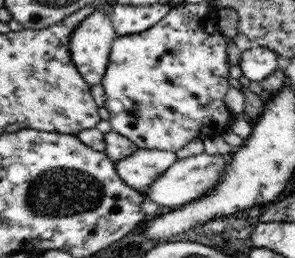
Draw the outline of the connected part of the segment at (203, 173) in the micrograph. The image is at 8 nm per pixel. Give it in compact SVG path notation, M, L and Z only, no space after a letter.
M201 153L185 159L178 159L170 168L167 168L156 182L151 184L150 190L145 192L148 200L160 205L162 210L172 210L184 204L194 203L203 199L204 195L215 190L220 184L228 166L230 166L231 154L206 154Z

